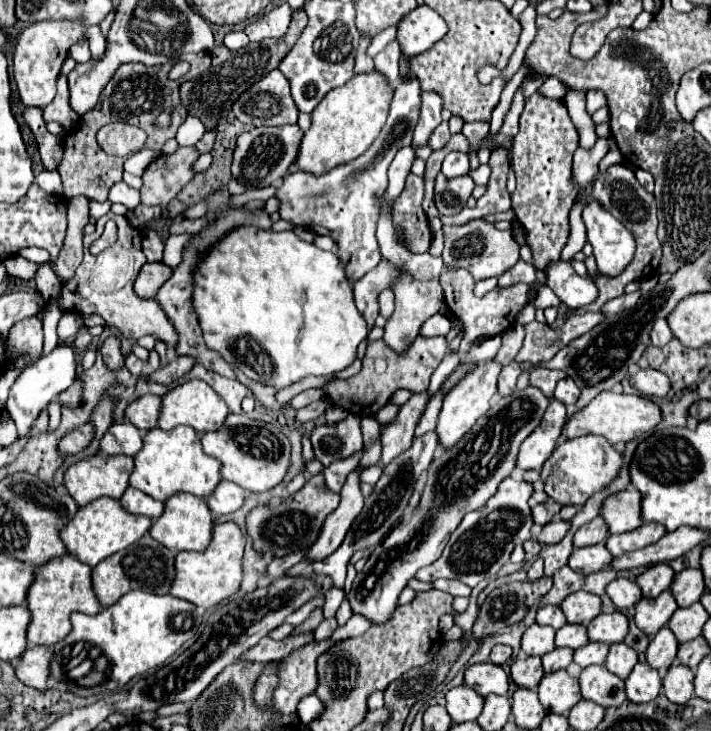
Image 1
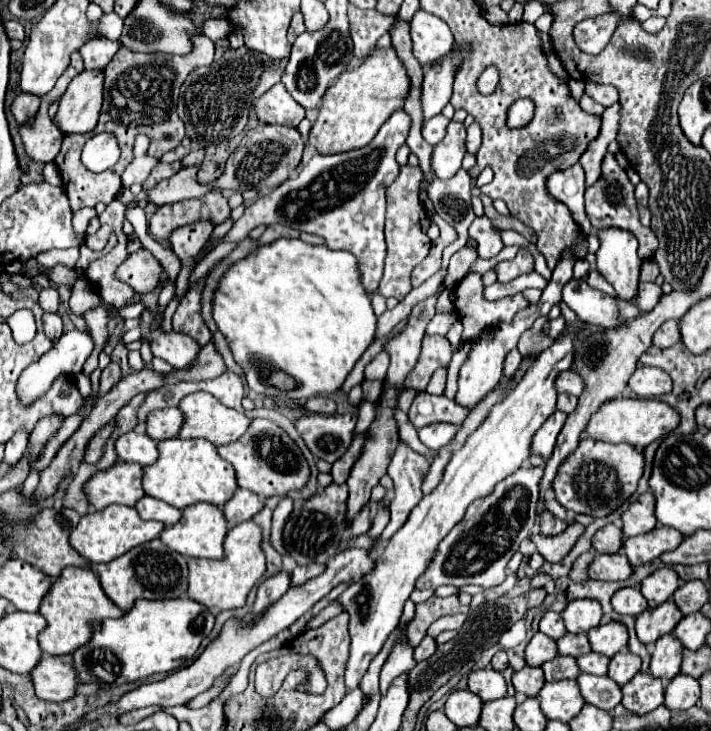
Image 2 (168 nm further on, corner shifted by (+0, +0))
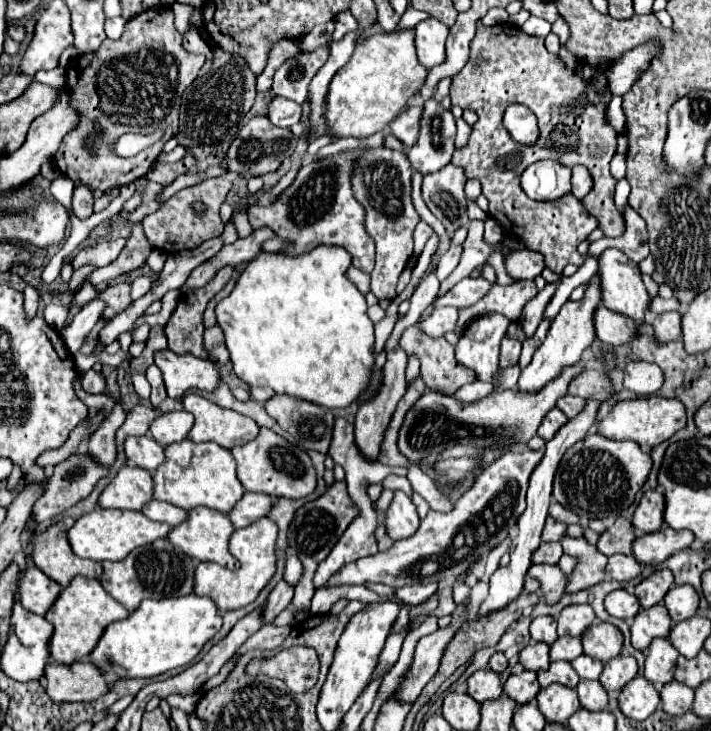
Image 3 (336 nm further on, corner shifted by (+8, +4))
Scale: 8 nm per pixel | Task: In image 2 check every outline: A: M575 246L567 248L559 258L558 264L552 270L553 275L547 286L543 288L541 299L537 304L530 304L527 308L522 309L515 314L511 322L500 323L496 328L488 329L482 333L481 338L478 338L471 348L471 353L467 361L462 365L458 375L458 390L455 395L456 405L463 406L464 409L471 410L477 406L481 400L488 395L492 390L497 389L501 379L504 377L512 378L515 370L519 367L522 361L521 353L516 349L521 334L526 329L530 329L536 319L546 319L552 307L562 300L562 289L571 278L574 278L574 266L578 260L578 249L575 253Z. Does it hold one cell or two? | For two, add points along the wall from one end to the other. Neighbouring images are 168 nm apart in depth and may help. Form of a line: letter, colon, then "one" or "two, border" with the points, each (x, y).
A: two, border (515, 348), (505, 356), (501, 368), (503, 375)

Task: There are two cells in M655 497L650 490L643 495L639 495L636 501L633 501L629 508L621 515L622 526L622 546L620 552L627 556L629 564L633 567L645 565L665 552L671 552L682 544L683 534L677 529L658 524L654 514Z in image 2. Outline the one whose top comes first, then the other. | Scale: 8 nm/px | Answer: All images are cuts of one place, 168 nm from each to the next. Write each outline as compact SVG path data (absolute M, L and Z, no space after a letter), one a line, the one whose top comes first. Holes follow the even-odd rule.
M650 490L639 495L621 515L622 538L636 537L652 531L658 524L654 514L655 497Z
M657 524L655 529L642 533L636 537L622 538L620 552L627 556L629 564L633 567L645 565L665 552L671 552L682 544L683 534L672 527Z

